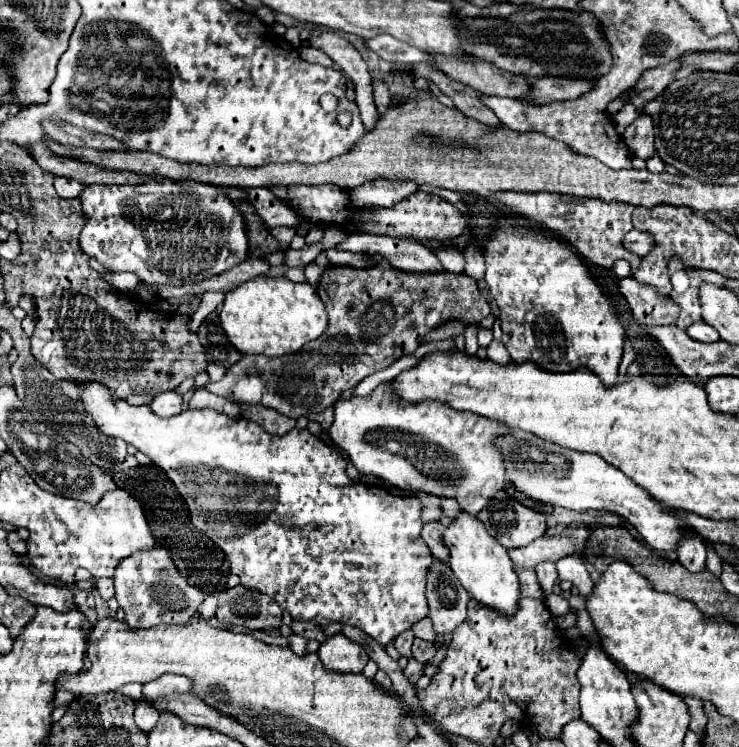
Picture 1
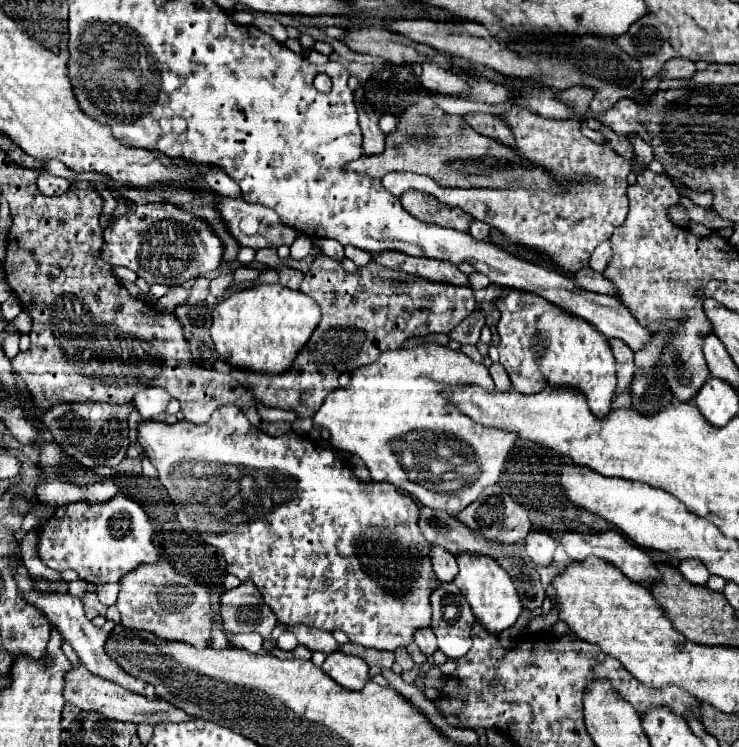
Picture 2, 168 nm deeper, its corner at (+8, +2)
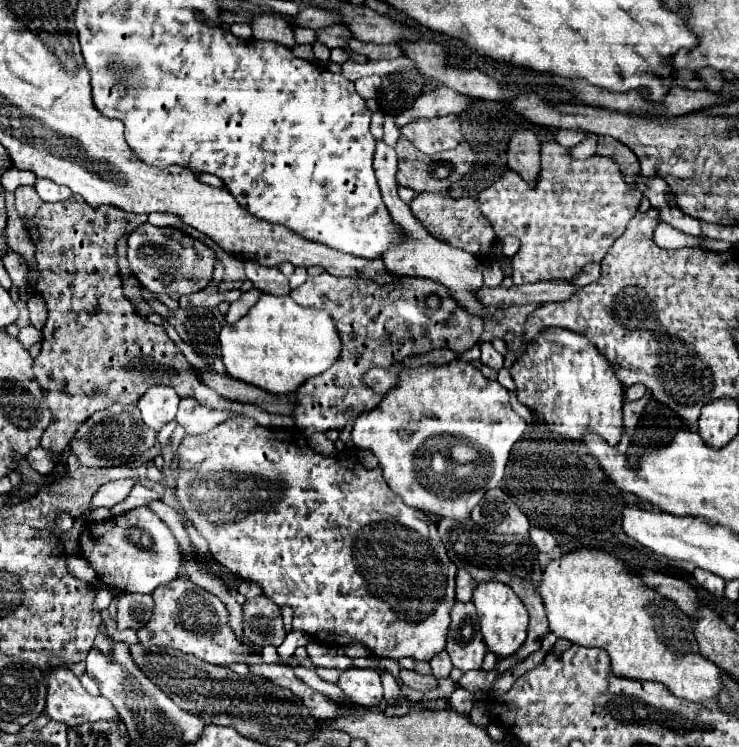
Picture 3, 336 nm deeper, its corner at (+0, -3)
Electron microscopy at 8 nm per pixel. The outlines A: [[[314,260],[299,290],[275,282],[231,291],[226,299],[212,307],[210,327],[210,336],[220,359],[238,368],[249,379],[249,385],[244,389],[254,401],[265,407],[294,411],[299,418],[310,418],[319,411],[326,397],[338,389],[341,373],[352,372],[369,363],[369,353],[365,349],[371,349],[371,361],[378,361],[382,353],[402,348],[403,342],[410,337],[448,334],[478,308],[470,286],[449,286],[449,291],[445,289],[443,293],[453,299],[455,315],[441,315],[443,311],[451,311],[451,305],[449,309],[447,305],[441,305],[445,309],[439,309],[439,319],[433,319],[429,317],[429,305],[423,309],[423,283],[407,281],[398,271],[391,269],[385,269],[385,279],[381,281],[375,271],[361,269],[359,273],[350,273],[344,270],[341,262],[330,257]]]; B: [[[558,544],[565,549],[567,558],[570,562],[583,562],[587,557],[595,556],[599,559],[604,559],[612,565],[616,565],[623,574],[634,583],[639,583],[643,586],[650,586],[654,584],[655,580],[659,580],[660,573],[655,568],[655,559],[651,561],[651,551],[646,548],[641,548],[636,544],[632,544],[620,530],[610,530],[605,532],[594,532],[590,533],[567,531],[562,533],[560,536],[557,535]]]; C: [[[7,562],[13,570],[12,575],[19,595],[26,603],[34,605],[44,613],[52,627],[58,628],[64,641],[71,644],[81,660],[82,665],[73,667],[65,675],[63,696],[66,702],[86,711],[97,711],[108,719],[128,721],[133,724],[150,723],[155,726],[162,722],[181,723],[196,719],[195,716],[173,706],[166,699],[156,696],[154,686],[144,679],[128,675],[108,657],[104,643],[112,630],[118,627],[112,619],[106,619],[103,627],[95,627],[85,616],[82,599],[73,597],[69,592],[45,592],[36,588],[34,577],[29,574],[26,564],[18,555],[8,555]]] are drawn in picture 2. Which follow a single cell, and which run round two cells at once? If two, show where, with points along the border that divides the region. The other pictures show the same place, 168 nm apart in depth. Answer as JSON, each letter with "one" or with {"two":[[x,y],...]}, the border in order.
{"A":{"two":[[298,290],[314,300],[321,311],[321,317],[291,365],[282,371],[238,368]]},"B":"one","C":{"two":[[81,665],[98,676],[114,680],[127,690],[138,692],[151,698],[156,696]]}}

